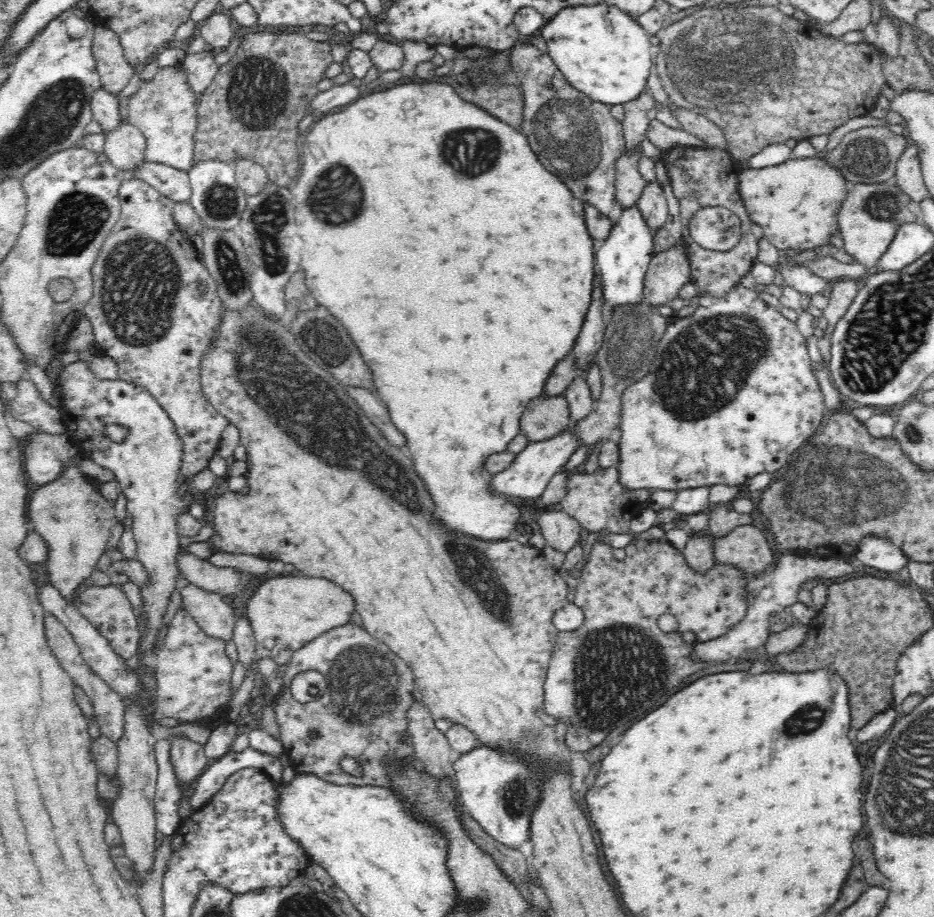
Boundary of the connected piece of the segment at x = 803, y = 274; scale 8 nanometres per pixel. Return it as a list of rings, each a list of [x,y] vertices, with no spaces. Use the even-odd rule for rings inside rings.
[[[780,266],[785,284],[791,286],[800,295],[800,309],[808,313],[810,310],[810,298],[814,294],[821,294],[827,287],[829,280],[812,274],[807,268],[803,266],[792,266],[792,268],[785,268]]]

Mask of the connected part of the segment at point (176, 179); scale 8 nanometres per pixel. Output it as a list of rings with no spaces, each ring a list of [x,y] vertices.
[[[144,159],[127,175],[145,180],[176,203],[190,203],[191,188],[186,171]]]

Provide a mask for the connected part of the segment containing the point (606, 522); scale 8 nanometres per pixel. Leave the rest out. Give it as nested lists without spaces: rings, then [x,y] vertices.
[[[616,465],[608,468],[598,467],[592,473],[576,473],[568,478],[566,496],[559,502],[562,511],[570,514],[588,532],[612,532],[627,534],[628,524],[635,518],[629,514],[630,507],[638,503],[642,510],[648,502],[651,490],[628,490],[617,481]]]

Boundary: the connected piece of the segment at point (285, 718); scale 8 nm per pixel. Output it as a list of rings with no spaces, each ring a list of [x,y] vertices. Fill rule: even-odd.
[[[352,622],[332,627],[307,642],[300,650],[292,654],[283,670],[283,683],[276,697],[275,713],[279,726],[280,742],[285,750],[286,761],[295,771],[314,773],[332,783],[352,783],[358,786],[384,786],[387,788],[387,770],[383,762],[392,755],[414,759],[412,747],[402,745],[400,740],[408,736],[405,712],[412,704],[413,674],[409,666],[386,647],[386,643],[377,641],[362,626]],[[315,670],[325,676],[327,689],[316,700],[298,702],[291,693],[291,680],[301,672]],[[341,758],[354,758],[360,764],[360,774],[350,774],[342,770]]]

